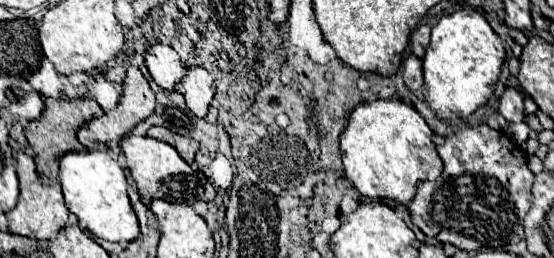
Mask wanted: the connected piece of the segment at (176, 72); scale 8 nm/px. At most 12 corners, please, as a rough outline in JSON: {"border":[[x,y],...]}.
{"border":[[155,43],[145,65],[155,83],[173,91],[187,69],[179,55]]}

